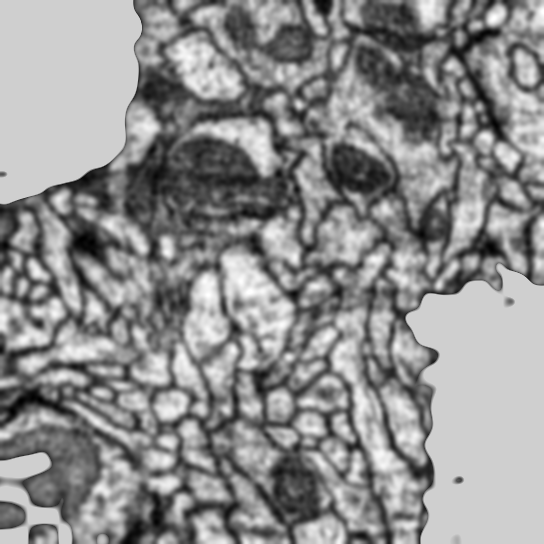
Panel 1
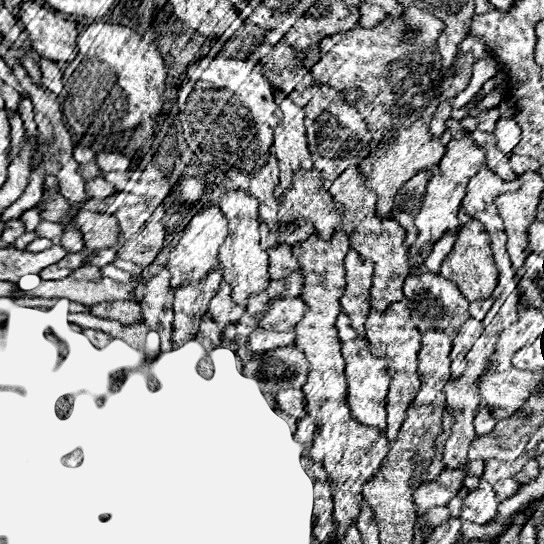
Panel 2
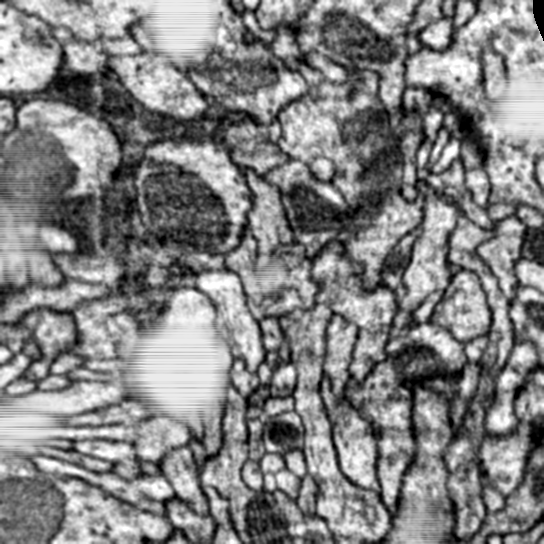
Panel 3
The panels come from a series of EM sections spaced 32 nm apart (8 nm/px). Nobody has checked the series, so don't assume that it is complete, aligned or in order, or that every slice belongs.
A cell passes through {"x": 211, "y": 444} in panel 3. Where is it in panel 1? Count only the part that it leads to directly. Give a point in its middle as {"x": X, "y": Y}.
{"x": 219, "y": 372}

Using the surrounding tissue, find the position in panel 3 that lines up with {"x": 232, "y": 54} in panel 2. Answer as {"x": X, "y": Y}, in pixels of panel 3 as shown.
{"x": 199, "y": 139}

